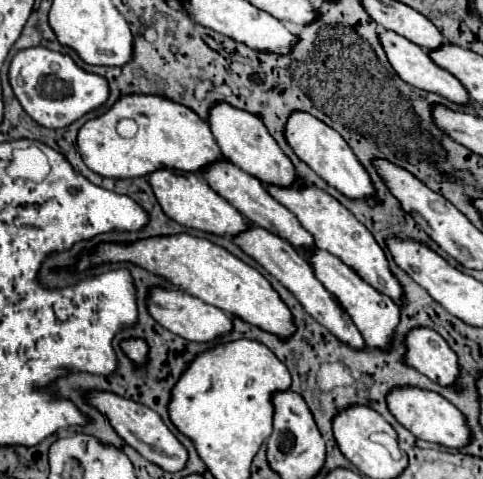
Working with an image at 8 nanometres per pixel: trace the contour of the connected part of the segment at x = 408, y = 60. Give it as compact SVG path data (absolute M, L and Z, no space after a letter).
M387 29L379 31L379 33L377 33L377 39L379 39L379 43L383 45L391 67L397 71L397 75L399 75L405 83L409 83L409 85L413 85L413 87L419 87L419 89L425 89L425 91L433 91L433 93L437 93L437 95L441 95L441 97L445 97L445 99L449 99L449 101L453 101L453 103L461 103L461 105L463 105L463 103L467 101L467 91L465 91L465 87L459 83L459 79L453 77L451 73L443 71L441 67L437 67L419 45L415 45L415 43L411 43L409 39L401 37L401 35L393 33L393 31L387 31Z

